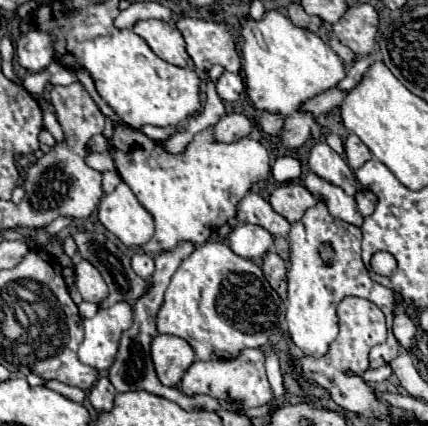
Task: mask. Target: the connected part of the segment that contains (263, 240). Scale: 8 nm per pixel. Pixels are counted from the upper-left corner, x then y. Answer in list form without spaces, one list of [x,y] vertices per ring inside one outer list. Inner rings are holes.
[[[240,222],[228,236],[230,248],[242,256],[242,258],[262,258],[270,246],[274,244],[274,238],[268,230],[264,230],[262,226],[256,224],[248,224],[248,222]]]

